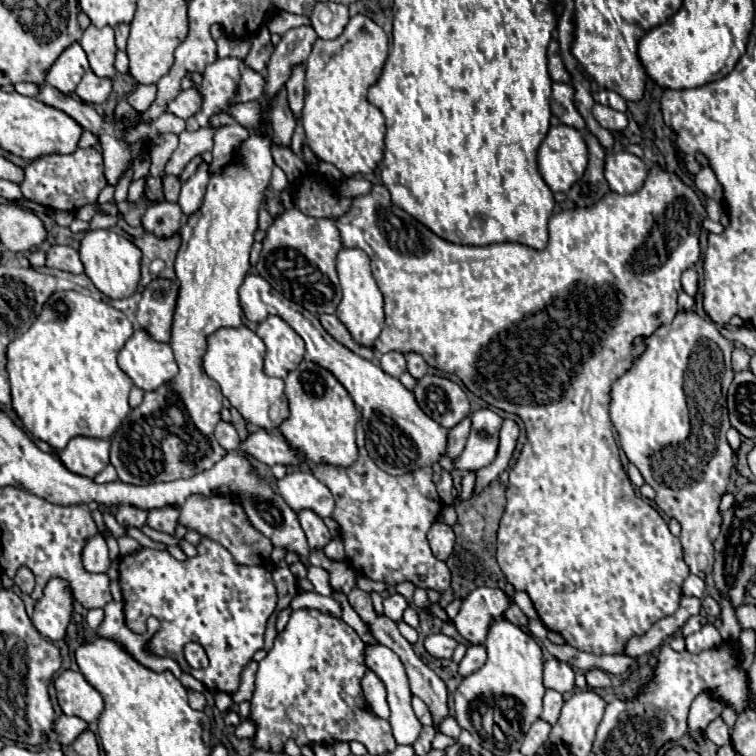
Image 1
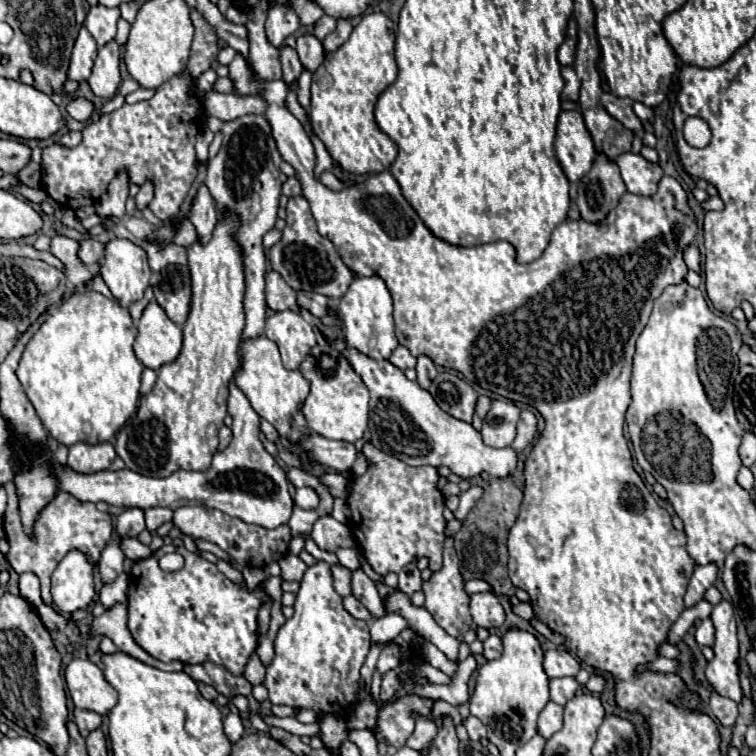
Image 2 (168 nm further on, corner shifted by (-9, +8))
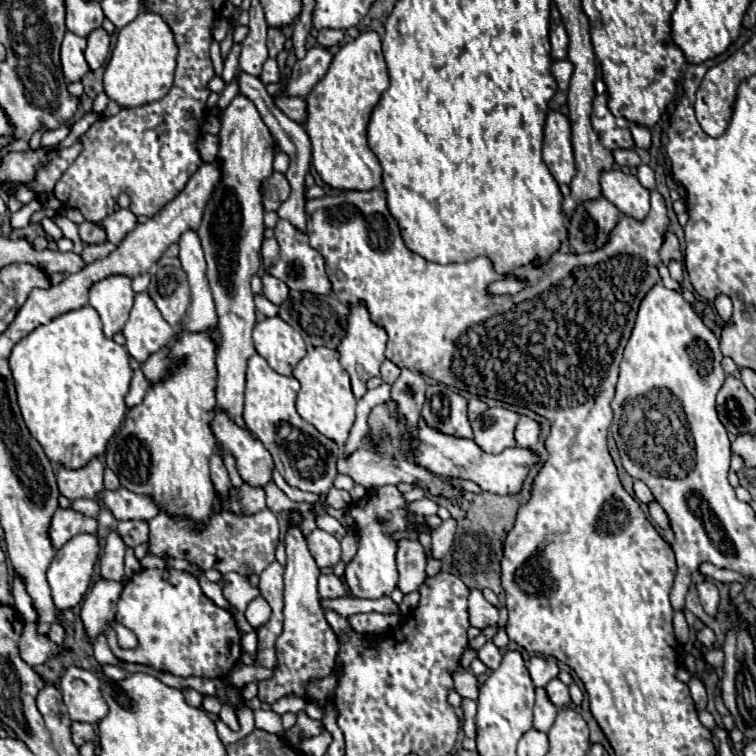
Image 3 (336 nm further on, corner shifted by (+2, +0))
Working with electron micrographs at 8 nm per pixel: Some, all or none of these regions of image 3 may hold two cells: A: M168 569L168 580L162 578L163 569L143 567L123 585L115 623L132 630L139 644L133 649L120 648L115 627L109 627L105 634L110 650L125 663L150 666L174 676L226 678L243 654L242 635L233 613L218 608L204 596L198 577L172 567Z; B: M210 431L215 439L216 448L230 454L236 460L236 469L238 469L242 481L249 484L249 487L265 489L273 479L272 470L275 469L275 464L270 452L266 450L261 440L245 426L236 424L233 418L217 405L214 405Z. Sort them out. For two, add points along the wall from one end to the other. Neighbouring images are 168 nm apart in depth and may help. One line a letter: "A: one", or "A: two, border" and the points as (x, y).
A: one
B: one

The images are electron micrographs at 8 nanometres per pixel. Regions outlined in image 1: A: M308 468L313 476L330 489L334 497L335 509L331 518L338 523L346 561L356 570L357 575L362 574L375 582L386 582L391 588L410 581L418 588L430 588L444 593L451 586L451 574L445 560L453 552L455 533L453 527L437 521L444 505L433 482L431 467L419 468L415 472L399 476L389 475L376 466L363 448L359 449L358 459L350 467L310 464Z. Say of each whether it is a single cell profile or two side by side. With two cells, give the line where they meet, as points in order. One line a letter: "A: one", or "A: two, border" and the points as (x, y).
A: two, border (437, 521), (429, 528), (426, 537), (432, 553), (444, 561)

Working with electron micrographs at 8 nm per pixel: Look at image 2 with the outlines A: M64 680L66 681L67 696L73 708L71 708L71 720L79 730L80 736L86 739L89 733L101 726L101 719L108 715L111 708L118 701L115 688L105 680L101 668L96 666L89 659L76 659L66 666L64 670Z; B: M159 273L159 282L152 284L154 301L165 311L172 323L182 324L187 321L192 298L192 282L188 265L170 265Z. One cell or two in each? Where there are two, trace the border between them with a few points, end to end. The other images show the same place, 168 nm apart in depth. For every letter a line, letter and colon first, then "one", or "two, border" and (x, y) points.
A: two, border (73, 707), (96, 711), (101, 717)
B: one

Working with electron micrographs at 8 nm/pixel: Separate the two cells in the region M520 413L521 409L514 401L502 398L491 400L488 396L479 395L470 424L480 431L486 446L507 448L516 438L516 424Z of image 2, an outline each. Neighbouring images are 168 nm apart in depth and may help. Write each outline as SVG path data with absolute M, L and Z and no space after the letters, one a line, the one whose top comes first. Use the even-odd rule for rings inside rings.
M483 395L478 396L474 416L472 422L470 422L470 424L472 424L475 430L477 431L481 430L483 419L485 418L485 415L489 411L491 403L492 400L488 396Z
M502 398L492 400L480 430L483 443L497 449L510 447L516 438L516 424L520 413L521 409L514 401Z

